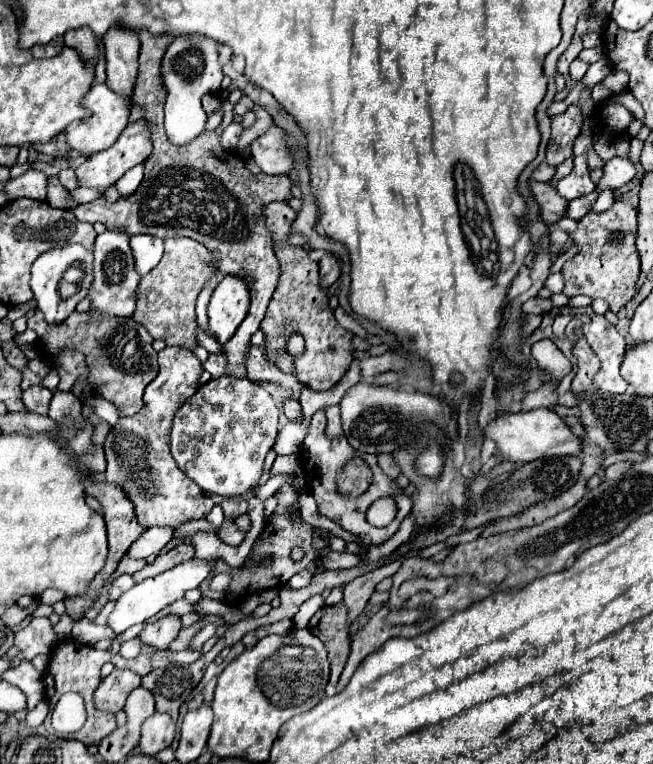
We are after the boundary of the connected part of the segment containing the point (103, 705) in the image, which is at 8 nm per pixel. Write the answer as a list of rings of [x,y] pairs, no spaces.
[[[115,668],[95,690],[95,704],[101,710],[119,712],[127,700],[127,696],[139,686],[141,676],[133,670]]]

